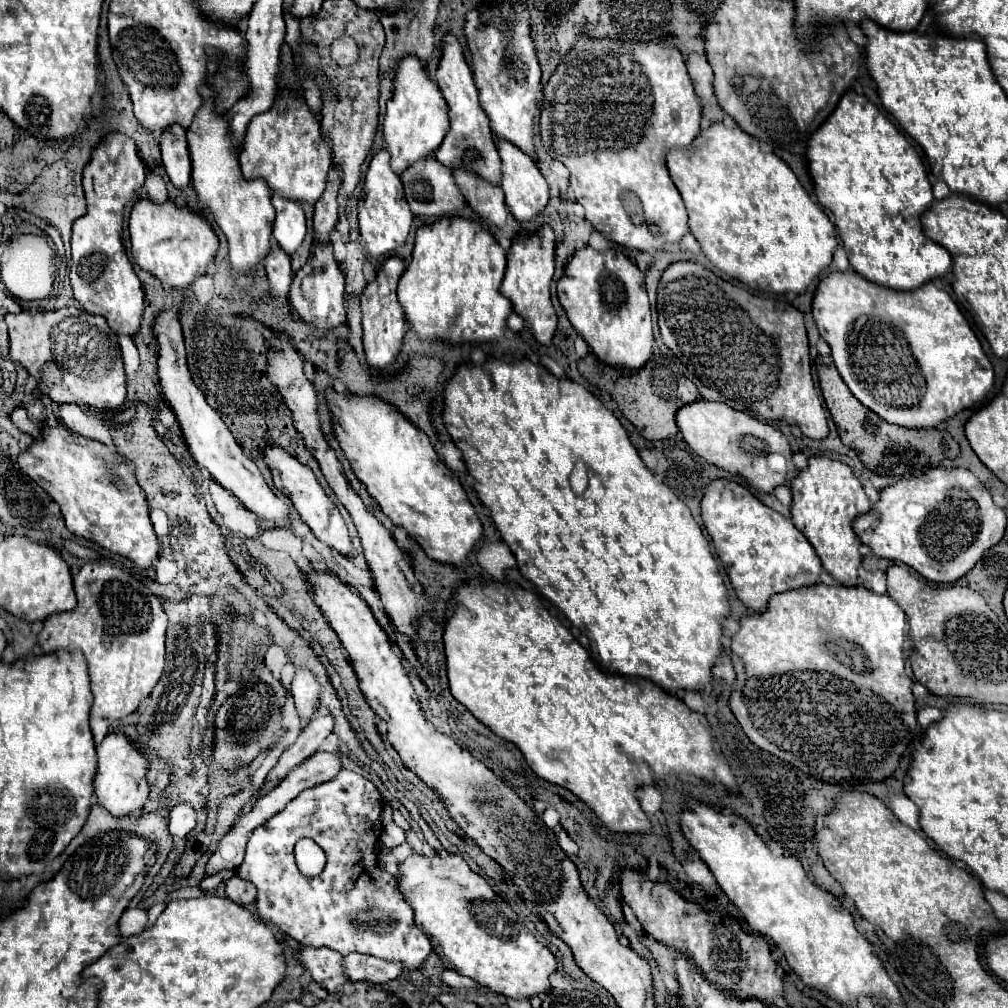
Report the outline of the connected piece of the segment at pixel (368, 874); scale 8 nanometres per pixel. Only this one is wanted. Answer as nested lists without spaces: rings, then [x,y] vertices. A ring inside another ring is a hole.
[[[342,769],[338,777],[302,791],[280,813],[272,815],[264,825],[256,827],[248,839],[246,855],[242,865],[236,869],[236,875],[256,887],[256,915],[264,923],[276,925],[298,943],[310,947],[330,947],[342,955],[356,951],[386,961],[398,961],[404,965],[404,973],[412,973],[420,969],[432,951],[432,945],[428,937],[416,927],[414,913],[410,905],[402,901],[402,893],[398,893],[394,877],[378,867],[374,845],[382,833],[380,811],[382,799],[376,785],[360,773]],[[302,837],[312,837],[326,853],[328,863],[320,877],[304,877],[294,863],[294,845]]]

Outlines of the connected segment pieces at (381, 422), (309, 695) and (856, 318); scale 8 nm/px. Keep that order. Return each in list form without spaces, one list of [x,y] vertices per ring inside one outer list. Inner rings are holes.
[[[334,389],[326,391],[328,407],[332,411],[332,425],[336,439],[350,461],[356,477],[366,485],[368,493],[378,501],[384,515],[392,519],[392,523],[406,529],[406,533],[424,549],[424,553],[444,565],[454,567],[468,567],[468,555],[482,539],[484,529],[482,523],[468,501],[458,477],[438,459],[434,447],[430,445],[428,435],[412,425],[402,413],[398,413],[392,405],[384,403],[376,397],[352,397],[346,399],[344,395],[336,393]]]
[[[304,667],[296,669],[292,685],[290,685],[290,693],[294,697],[296,711],[302,721],[302,727],[304,727],[314,717],[318,701],[320,701],[320,683],[318,683],[316,675]]]
[[[854,271],[830,273],[820,281],[814,295],[814,321],[832,349],[834,363],[852,395],[884,421],[908,429],[936,429],[940,423],[982,403],[994,387],[994,371],[974,331],[952,297],[936,285],[918,293],[890,293],[878,289]]]

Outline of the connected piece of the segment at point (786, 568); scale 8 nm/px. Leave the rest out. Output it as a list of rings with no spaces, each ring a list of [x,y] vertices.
[[[712,481],[702,499],[702,521],[738,599],[748,609],[762,613],[772,595],[818,583],[822,565],[808,539],[790,519],[762,505],[746,487],[732,481]]]

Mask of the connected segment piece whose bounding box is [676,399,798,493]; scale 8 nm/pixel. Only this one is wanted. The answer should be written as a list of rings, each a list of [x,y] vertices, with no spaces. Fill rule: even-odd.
[[[702,399],[698,403],[684,405],[676,413],[676,421],[684,441],[692,447],[694,453],[728,473],[744,477],[748,485],[760,493],[772,493],[776,487],[790,481],[788,473],[798,473],[792,461],[790,443],[782,431],[764,425],[742,411],[734,411],[724,403]]]

